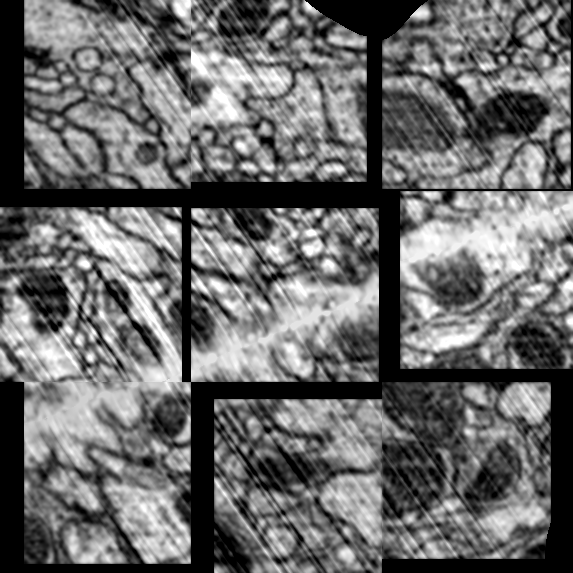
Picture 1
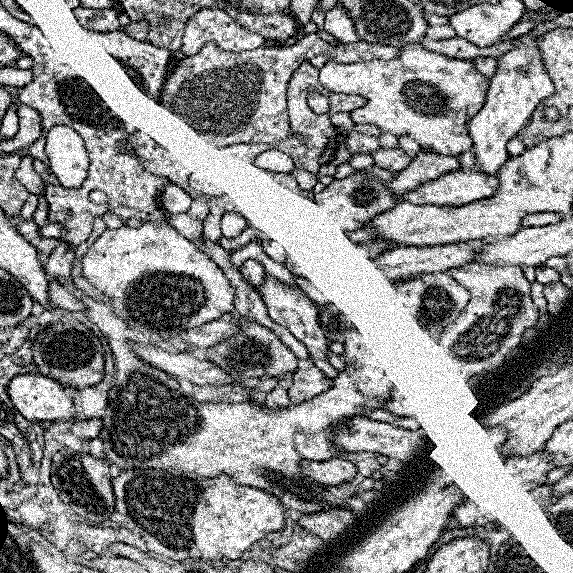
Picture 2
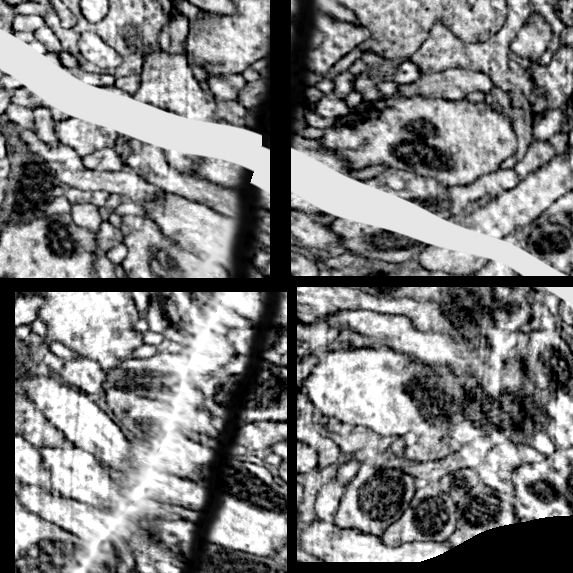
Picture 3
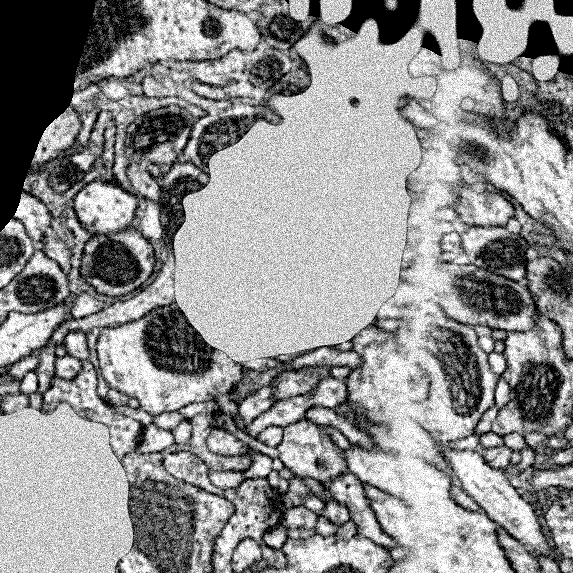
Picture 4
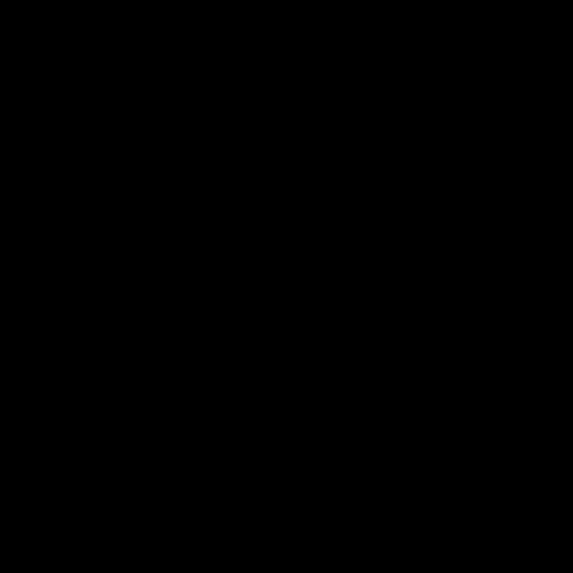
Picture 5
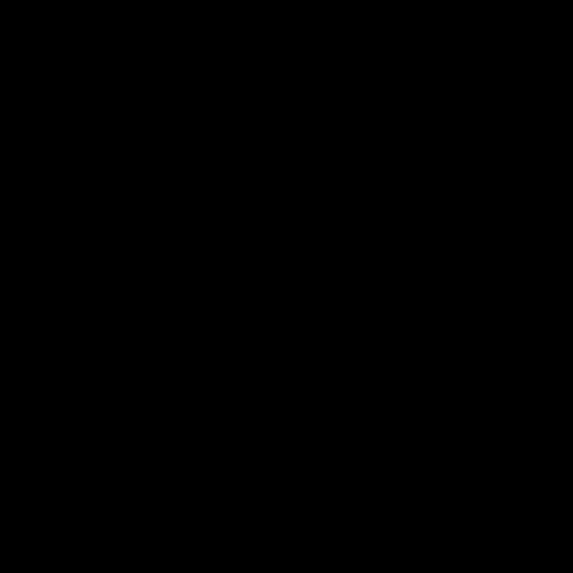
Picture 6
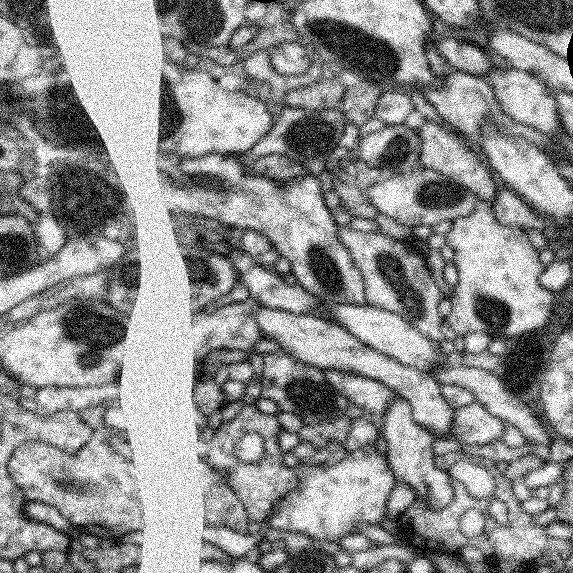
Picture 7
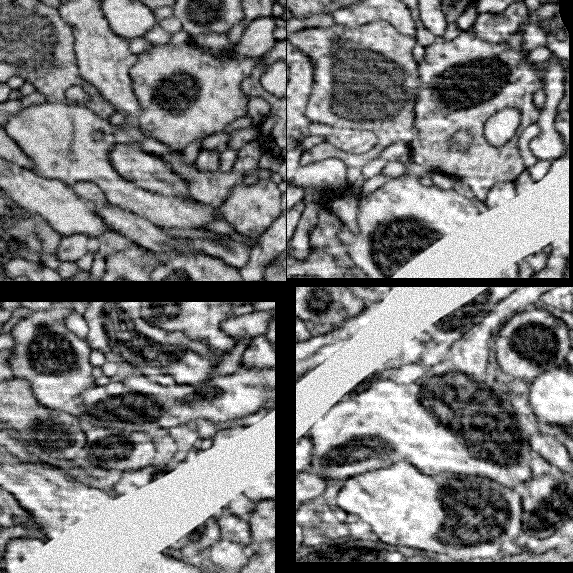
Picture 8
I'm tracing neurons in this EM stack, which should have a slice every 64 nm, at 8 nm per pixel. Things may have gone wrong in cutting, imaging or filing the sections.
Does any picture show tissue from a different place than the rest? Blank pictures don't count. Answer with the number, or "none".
none

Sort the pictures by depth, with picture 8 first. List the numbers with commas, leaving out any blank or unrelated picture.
8, 4, 2, 1, 7, 3

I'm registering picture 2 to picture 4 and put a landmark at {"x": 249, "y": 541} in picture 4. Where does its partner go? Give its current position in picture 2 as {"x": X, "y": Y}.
{"x": 316, "y": 110}

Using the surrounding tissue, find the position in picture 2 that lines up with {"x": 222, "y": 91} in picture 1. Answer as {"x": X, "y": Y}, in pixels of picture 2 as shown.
{"x": 395, "y": 92}

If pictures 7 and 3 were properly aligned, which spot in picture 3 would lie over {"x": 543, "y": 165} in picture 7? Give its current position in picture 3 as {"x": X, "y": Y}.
{"x": 48, "y": 410}

